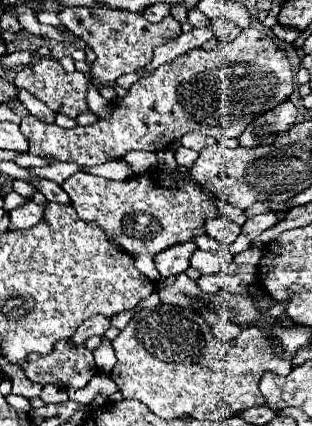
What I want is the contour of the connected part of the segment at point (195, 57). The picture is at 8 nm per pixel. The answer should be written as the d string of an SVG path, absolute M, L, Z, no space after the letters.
M247 28L233 42L221 42L215 50L195 48L173 64L159 66L155 74L139 78L125 98L117 98L111 104L111 118L101 118L91 126L63 130L57 124L25 116L21 130L29 138L29 154L97 166L123 158L129 150L165 150L187 132L199 132L217 140L239 138L259 114L287 100L291 92L293 72L287 52L279 48L275 38L257 28Z

